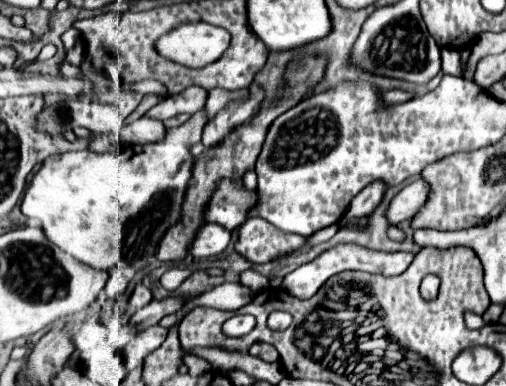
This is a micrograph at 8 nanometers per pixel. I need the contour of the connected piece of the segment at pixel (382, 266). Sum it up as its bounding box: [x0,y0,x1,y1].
[282,244,414,298]

